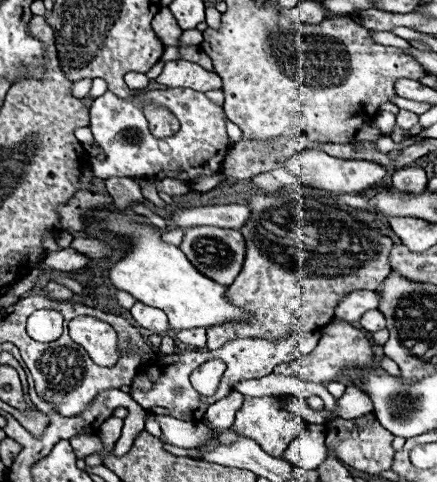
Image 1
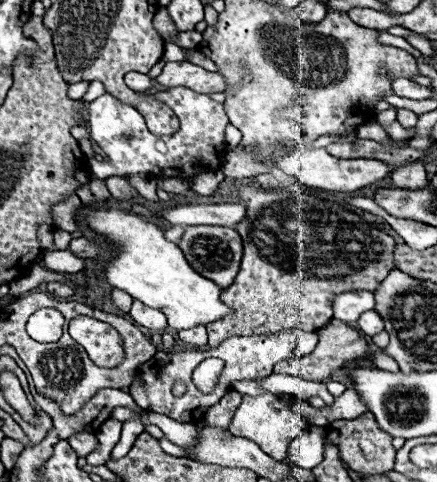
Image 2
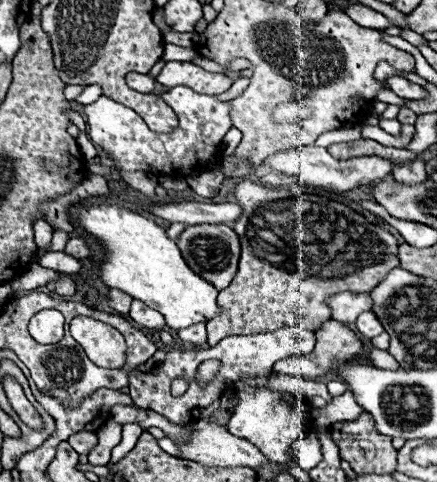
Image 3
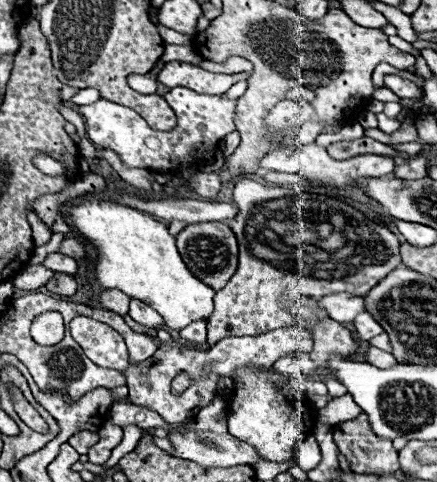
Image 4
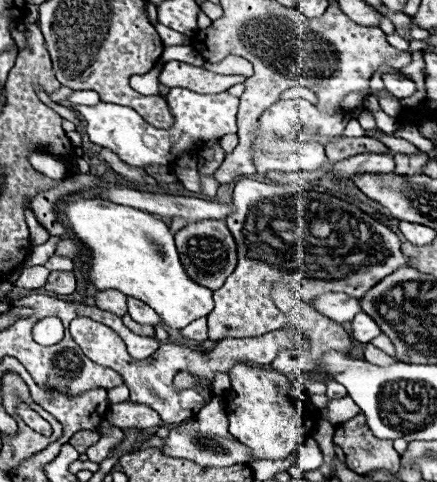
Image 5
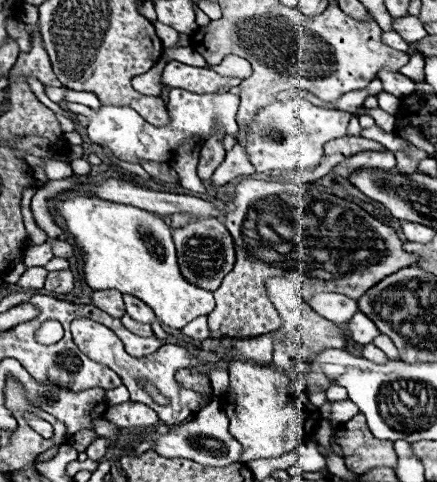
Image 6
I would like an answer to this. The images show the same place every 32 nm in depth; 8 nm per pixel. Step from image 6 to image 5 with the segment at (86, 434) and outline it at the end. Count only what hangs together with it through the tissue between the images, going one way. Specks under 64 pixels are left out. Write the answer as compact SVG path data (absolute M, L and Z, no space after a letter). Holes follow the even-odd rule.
M80 430L76 432L70 440L68 440L80 454L88 450L88 446L92 446L96 442L96 432L88 432L88 430Z

